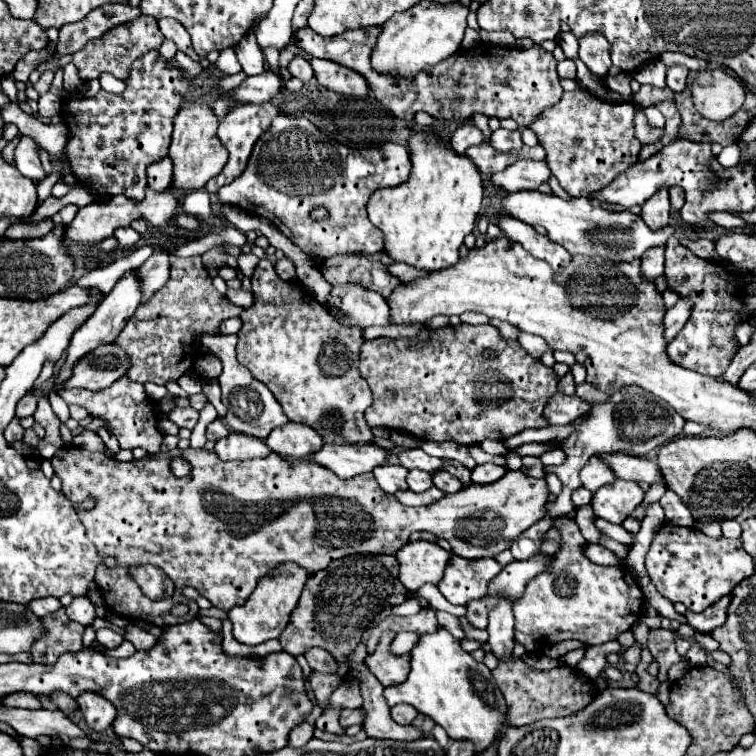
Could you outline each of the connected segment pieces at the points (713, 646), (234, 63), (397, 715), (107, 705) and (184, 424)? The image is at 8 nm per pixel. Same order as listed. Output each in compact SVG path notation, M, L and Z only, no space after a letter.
M699 633L695 634L696 641L700 644L703 650L710 653L714 650L719 649L719 643L712 638L709 633Z
M226 48L220 52L218 60L216 60L216 68L224 74L236 74L238 72L238 60L232 48Z
M398 704L390 710L390 714L392 714L392 720L396 724L412 724L412 720L416 718L418 712L410 704Z
M84 692L78 696L78 704L80 704L80 712L82 712L84 720L94 730L106 730L116 718L114 704L110 700L106 700L102 694Z
M186 406L186 408L174 408L174 410L170 412L168 418L170 418L176 426L192 430L192 428L196 426L196 422L198 422L198 412L196 412L192 406Z

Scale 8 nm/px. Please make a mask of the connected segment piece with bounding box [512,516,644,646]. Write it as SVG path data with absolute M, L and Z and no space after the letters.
M562 516L556 518L554 528L560 532L560 550L554 554L550 562L550 570L544 570L538 574L538 578L532 578L520 596L520 600L513 603L514 618L516 618L516 630L530 634L536 642L544 644L558 644L564 640L580 640L588 646L592 644L604 644L610 640L616 640L618 634L630 630L642 616L642 590L634 576L626 568L608 568L608 566L598 566L590 562L584 556L584 544L586 540L580 534L580 528L576 526L572 516Z

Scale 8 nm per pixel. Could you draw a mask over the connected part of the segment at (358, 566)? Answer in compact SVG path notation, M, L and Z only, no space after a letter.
M372 554L346 556L342 560L332 562L326 570L320 570L318 574L308 578L302 590L302 596L298 600L298 606L292 612L290 624L284 630L284 634L280 634L280 644L284 652L292 656L304 654L310 646L320 646L336 658L340 666L338 676L310 678L312 690L322 708L326 708L330 694L344 680L344 674L348 674L350 666L346 662L346 656L360 644L362 632L370 626L374 614L380 614L386 606L404 602L406 592L408 590L398 580L398 558L384 556L384 554L382 556L372 556Z

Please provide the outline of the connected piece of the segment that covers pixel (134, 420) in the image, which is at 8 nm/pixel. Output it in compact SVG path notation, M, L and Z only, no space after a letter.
M120 378L110 388L104 388L100 392L92 392L92 390L84 390L84 388L72 388L72 390L62 390L58 394L66 400L66 404L84 406L92 416L102 418L106 422L108 432L118 438L120 448L130 448L130 450L142 448L149 454L160 452L163 436L158 432L158 416L154 416L156 406L154 406L154 402L150 404L142 384L136 384L128 378Z

